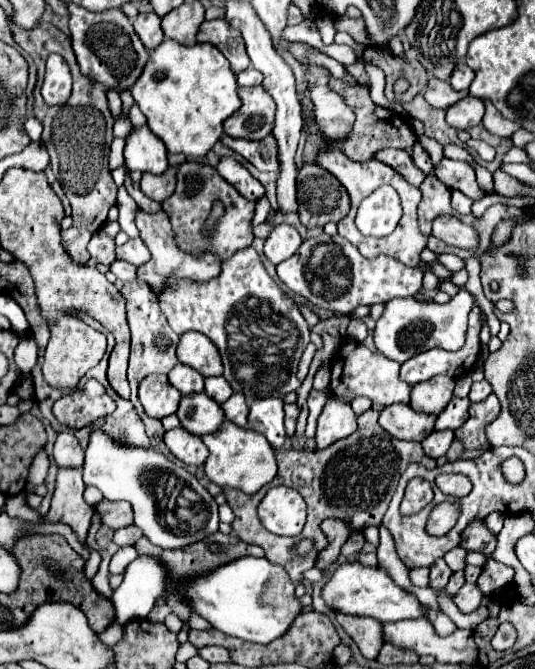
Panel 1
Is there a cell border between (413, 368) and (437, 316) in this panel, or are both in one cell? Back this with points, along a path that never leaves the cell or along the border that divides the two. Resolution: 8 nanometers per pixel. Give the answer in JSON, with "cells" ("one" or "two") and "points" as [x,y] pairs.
{"cells":"two","points":[[401,364],[430,349],[442,348],[448,351],[461,349],[465,343],[468,315],[473,306],[476,305]]}

